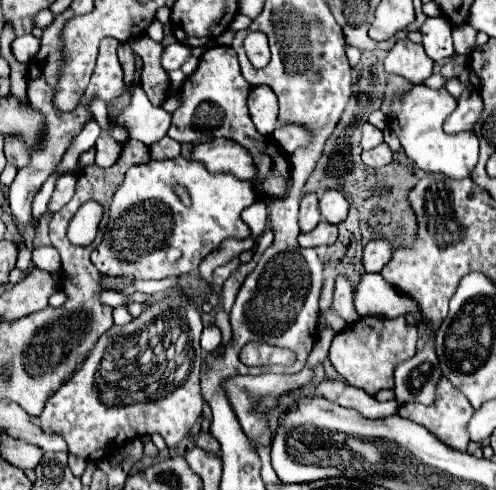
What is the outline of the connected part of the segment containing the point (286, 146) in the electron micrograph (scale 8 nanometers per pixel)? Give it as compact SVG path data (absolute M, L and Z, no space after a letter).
M288 124L288 126L276 128L272 134L272 140L278 144L278 148L282 148L282 152L292 154L296 148L306 146L310 142L310 134L298 124Z

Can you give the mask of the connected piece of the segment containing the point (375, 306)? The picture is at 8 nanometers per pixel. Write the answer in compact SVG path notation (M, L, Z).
M362 274L354 288L354 308L360 316L408 316L418 310L418 304L390 288L380 274Z

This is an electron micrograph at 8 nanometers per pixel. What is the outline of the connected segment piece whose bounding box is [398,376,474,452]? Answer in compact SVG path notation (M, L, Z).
M442 376L440 384L438 384L438 400L432 406L420 406L420 404L404 404L400 406L398 414L402 418L410 418L416 424L422 424L424 428L428 428L436 438L440 438L444 444L450 444L450 448L454 450L466 450L470 438L466 436L466 424L470 422L470 416L474 414L474 408L470 406L470 402L466 400L466 396L462 396L462 392L458 392L450 380L446 380L446 376Z

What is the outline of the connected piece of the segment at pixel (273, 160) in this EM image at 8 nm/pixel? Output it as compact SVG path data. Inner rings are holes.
M210 46L206 52L200 56L200 64L192 76L188 76L178 92L180 96L180 106L172 112L172 124L168 136L178 140L178 142L196 142L196 140L210 140L210 138L230 138L244 146L258 168L254 182L254 188L258 194L268 194L268 196L284 196L286 184L290 178L290 166L288 158L278 150L278 158L272 156L272 144L264 136L258 134L254 128L248 108L246 108L246 98L248 92L252 90L250 84L246 84L240 64L236 58L236 52L232 46Z

